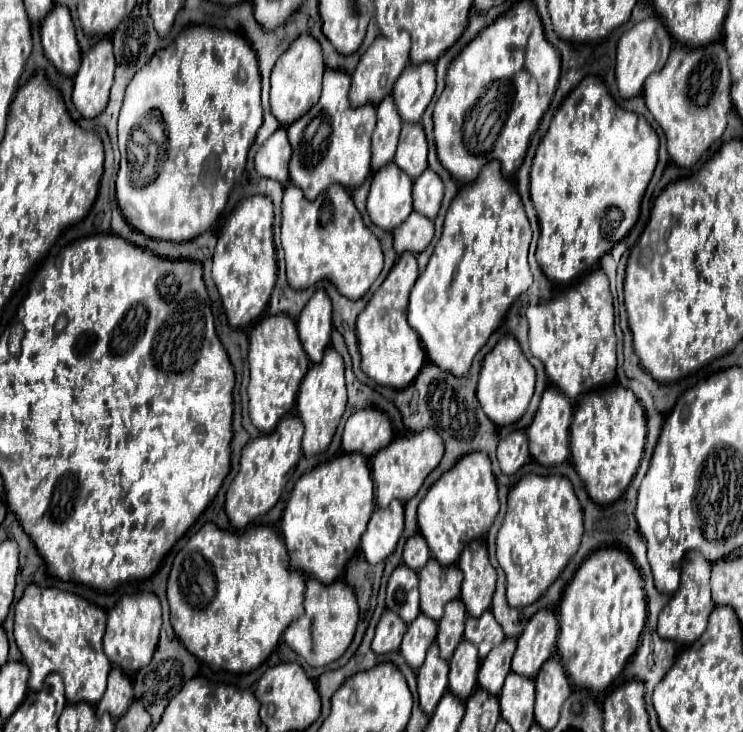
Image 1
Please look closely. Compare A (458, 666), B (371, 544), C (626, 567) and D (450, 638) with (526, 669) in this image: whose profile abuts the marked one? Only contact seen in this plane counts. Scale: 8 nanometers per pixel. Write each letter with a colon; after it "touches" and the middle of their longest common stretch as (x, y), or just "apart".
A: apart
B: apart
C: touches (557, 632)
D: apart

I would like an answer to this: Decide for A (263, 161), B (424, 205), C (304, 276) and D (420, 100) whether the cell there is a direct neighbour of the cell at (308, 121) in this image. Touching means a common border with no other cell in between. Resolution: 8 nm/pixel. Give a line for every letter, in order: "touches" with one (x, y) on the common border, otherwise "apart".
A: touches (291, 154)
B: apart
C: touches (320, 194)
D: apart

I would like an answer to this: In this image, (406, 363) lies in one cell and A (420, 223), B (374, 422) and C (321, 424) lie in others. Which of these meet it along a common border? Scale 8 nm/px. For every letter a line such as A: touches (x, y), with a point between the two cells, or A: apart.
A: touches (408, 252)
B: apart
C: apart

